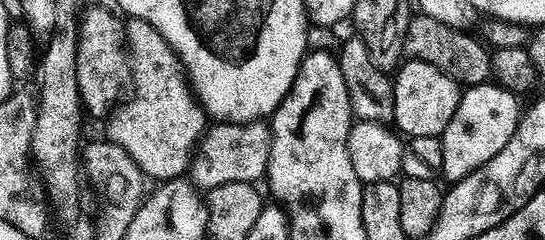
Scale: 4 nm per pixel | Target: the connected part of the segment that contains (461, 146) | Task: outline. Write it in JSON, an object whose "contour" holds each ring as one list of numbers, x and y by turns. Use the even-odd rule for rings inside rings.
{"contour":[[492,81,462,89,455,116,451,116,451,124,447,124,439,136,443,150,439,174,446,178,446,183,452,184,475,172,475,168,487,164,487,160,491,160,491,156,495,156,495,152,499,152,499,148,511,140,511,132,515,132,523,113,523,106,517,102,520,102,518,95]]}

